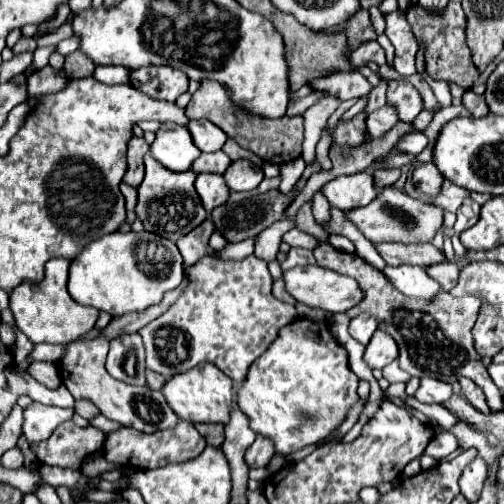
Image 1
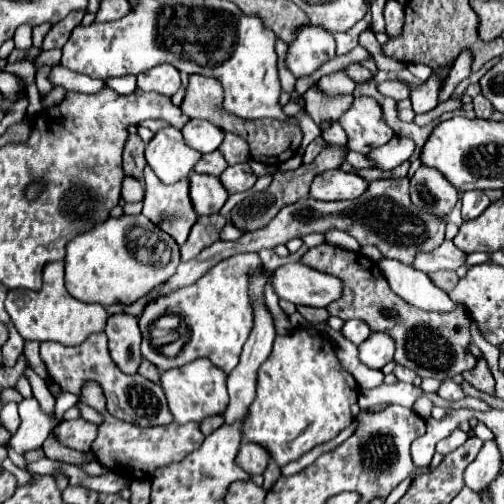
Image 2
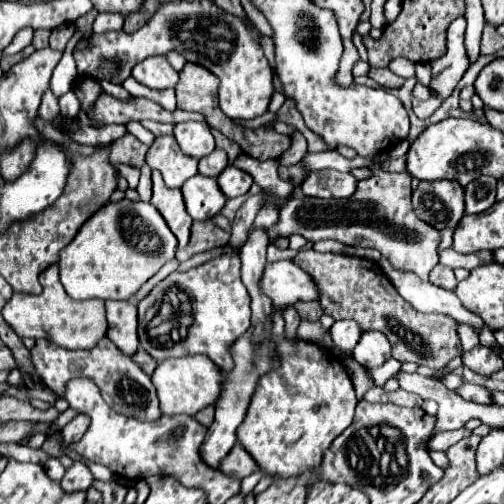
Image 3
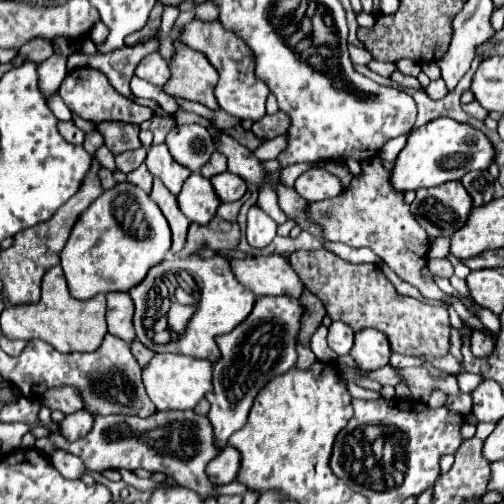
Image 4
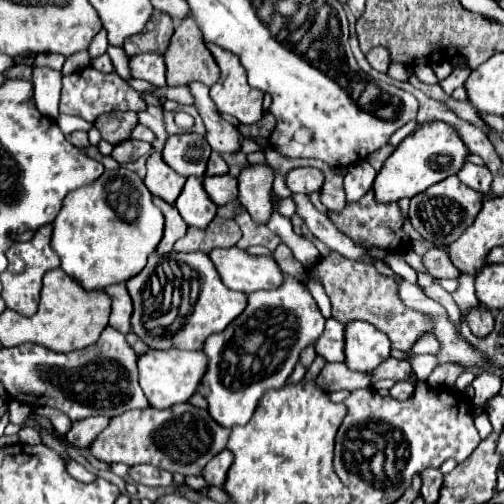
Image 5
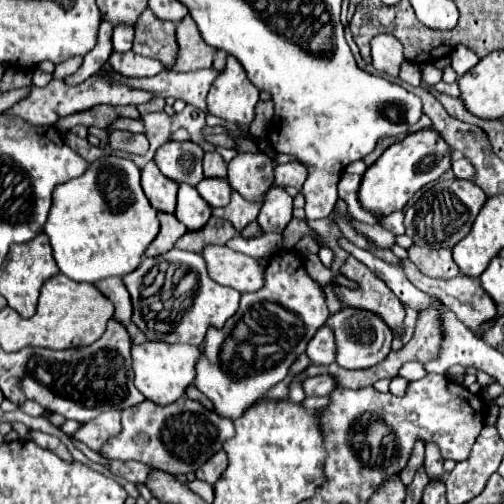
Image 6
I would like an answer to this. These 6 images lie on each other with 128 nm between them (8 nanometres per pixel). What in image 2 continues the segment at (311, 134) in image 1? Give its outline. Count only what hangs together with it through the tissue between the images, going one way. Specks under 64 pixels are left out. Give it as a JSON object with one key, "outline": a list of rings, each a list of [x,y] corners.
{"outline":[[[334,72],[334,74],[328,74],[328,76],[322,76],[318,82],[316,82],[318,90],[322,94],[328,94],[328,96],[340,96],[340,94],[352,94],[354,88],[356,88],[356,82],[350,80],[344,72]]]}

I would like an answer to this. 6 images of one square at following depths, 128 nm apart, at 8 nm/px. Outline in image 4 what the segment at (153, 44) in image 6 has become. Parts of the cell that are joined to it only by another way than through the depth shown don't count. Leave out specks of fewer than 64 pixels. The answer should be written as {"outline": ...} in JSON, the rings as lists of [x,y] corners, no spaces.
{"outline":[[[156,2],[156,6],[154,6],[154,8],[152,8],[152,12],[150,12],[148,24],[146,24],[142,30],[134,32],[132,36],[126,36],[126,44],[128,44],[128,46],[134,46],[134,44],[138,44],[138,40],[142,40],[142,38],[146,38],[146,36],[156,34],[156,32],[160,30],[160,16],[162,16],[162,4],[160,4],[160,2]]]}

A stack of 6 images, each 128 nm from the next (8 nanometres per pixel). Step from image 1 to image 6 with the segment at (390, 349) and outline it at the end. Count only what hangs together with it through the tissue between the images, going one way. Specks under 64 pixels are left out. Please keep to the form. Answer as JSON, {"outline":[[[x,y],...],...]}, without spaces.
{"outline":[[[342,308],[342,312],[328,318],[328,324],[332,326],[336,334],[336,362],[342,368],[348,370],[360,370],[360,368],[372,368],[378,362],[382,362],[392,346],[392,332],[386,328],[386,324],[372,312],[366,310],[354,310],[354,308]]]}

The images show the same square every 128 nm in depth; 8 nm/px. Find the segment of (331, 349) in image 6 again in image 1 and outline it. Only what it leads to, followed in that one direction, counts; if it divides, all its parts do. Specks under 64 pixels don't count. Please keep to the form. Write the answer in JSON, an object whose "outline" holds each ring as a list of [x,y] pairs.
{"outline":[[[356,316],[352,318],[352,324],[350,324],[350,334],[362,342],[362,344],[368,344],[372,334],[376,332],[378,328],[378,322],[374,316]]]}

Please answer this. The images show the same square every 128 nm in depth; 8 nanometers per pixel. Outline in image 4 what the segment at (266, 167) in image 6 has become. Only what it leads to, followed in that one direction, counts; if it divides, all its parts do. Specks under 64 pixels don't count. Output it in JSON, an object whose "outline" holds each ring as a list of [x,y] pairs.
{"outline":[[[258,206],[250,208],[248,212],[248,228],[246,228],[246,240],[254,250],[262,250],[266,248],[274,236],[276,236],[276,222],[272,218],[268,218],[268,214],[264,214]]]}

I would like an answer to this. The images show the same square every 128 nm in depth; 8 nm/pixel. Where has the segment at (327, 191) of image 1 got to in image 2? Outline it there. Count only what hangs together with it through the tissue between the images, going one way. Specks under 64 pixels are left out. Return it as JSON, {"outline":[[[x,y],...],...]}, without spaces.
{"outline":[[[328,170],[314,178],[310,196],[316,200],[354,200],[368,188],[368,182],[356,172]]]}

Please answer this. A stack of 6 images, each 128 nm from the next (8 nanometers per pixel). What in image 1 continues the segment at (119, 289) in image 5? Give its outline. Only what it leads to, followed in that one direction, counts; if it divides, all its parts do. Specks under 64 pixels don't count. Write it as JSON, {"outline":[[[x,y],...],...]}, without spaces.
{"outline":[[[138,334],[120,336],[118,340],[110,342],[106,370],[120,382],[146,386],[144,346]]]}

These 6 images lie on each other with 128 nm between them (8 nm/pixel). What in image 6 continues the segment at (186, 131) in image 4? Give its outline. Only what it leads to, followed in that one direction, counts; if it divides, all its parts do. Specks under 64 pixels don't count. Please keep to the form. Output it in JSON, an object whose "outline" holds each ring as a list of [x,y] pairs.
{"outline":[[[166,142],[158,148],[154,162],[170,180],[196,186],[204,178],[202,158],[204,150],[194,142]]]}

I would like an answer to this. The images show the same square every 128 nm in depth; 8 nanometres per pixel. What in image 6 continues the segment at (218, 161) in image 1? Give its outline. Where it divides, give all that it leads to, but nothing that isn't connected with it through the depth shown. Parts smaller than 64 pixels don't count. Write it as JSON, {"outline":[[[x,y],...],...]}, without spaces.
{"outline":[[[206,152],[204,156],[204,176],[206,178],[226,178],[226,162],[218,152]]]}

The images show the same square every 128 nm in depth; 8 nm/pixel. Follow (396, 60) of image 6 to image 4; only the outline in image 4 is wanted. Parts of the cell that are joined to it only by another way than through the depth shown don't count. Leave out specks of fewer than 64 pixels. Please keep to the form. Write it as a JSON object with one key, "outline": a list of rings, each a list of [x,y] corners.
{"outline":[[[348,46],[348,54],[350,54],[350,60],[352,64],[368,64],[372,60],[370,52],[364,50],[364,48],[358,48],[358,46]]]}

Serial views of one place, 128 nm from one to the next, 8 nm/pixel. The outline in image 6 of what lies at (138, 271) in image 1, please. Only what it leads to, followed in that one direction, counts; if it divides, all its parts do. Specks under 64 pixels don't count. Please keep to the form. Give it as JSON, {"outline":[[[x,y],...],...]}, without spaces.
{"outline":[[[118,156],[100,158],[80,178],[60,184],[44,224],[60,272],[74,282],[88,284],[134,272],[158,230],[156,210],[140,186],[140,170],[132,160]]]}

